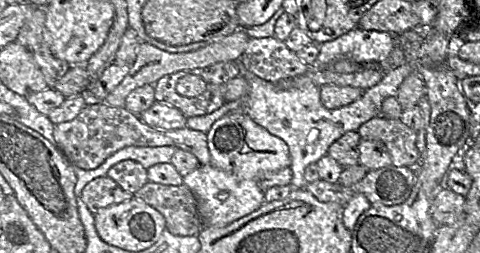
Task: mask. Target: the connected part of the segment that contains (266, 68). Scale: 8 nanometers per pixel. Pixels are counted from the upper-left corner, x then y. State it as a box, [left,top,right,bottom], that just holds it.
[240,37,310,83]

